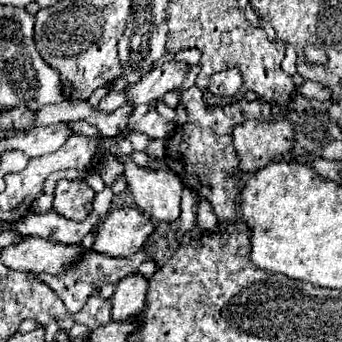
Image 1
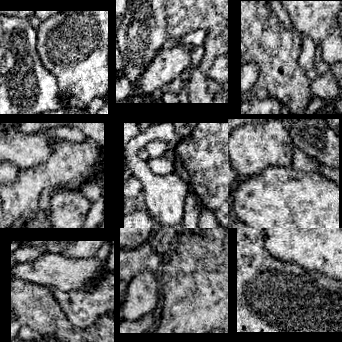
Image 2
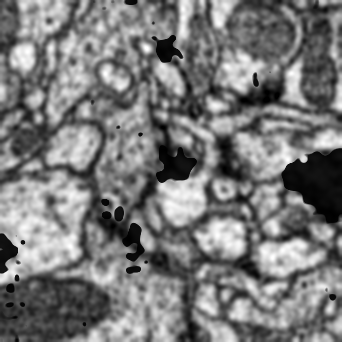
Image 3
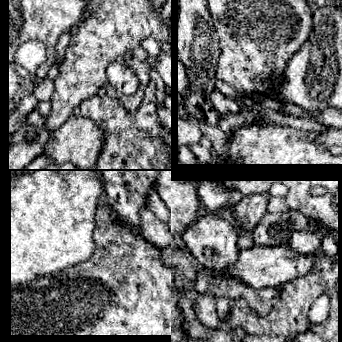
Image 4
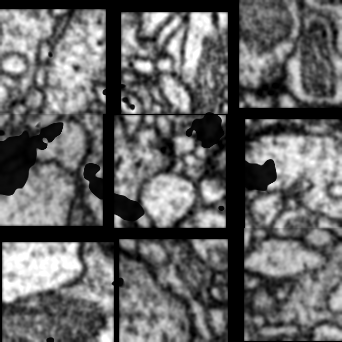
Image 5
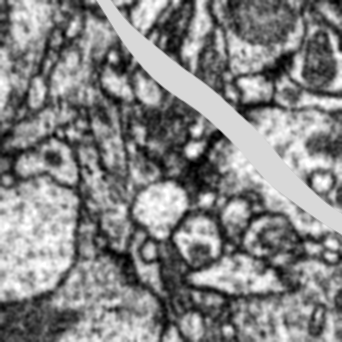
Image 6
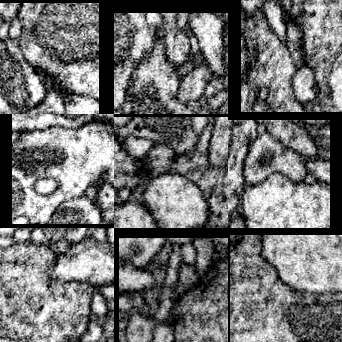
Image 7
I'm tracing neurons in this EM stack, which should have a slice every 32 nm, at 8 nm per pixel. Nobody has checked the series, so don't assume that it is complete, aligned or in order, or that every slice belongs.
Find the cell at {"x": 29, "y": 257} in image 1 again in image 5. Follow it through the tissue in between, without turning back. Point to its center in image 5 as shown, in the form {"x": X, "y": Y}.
{"x": 277, "y": 259}

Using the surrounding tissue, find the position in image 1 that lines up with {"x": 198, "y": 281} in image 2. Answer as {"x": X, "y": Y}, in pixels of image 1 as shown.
{"x": 188, "y": 293}

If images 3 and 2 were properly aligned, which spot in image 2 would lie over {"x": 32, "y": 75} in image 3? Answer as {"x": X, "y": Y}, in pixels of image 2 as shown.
{"x": 325, "y": 68}

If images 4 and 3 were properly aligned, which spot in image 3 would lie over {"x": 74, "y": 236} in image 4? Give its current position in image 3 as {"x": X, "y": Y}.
{"x": 59, "y": 240}

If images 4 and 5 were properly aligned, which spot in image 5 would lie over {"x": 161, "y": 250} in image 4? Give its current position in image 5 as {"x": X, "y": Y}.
{"x": 157, "y": 269}

